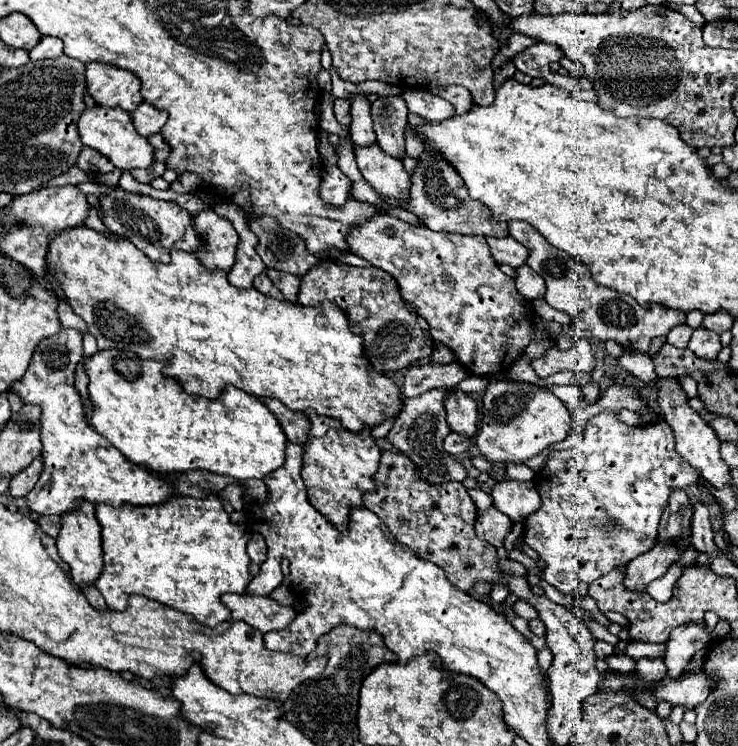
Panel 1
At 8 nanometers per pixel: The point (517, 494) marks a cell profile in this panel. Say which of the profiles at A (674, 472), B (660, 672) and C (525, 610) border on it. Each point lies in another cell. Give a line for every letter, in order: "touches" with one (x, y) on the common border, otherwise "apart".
A: touches (539, 496)
B: apart
C: apart

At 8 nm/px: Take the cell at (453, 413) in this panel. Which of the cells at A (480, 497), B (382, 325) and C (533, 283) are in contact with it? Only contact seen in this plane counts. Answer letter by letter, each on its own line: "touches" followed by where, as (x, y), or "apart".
A: apart
B: apart
C: apart

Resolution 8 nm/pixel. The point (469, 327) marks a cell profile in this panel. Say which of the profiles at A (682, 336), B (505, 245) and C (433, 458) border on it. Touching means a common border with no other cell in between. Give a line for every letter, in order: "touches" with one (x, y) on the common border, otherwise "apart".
A: apart
B: touches (490, 252)
C: apart

